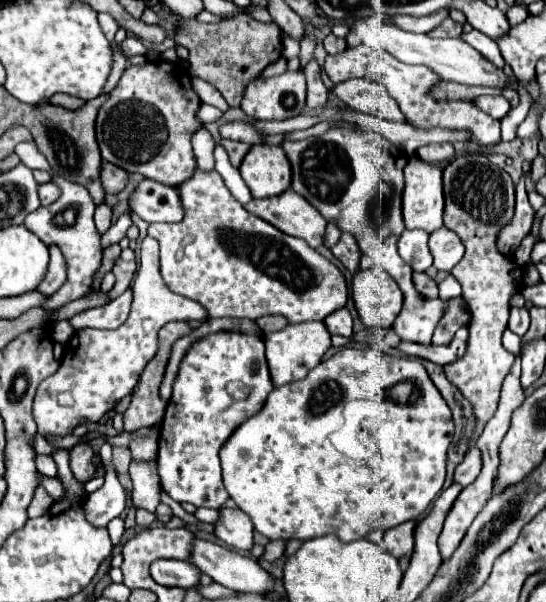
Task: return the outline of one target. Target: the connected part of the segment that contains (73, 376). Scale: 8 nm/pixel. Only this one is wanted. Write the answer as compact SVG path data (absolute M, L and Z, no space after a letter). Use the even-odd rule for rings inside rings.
M150 236L142 240L140 268L136 272L131 289L133 299L128 320L116 330L94 330L94 328L78 330L70 338L70 342L64 346L64 358L58 372L46 378L44 384L38 386L38 392L34 398L34 420L42 436L46 434L66 436L84 418L98 422L110 408L114 408L114 404L122 396L130 394L146 362L156 354L158 330L166 322L208 318L208 312L204 312L200 304L184 296L176 296L166 288L166 284L160 278L158 244ZM153 286L160 286L160 288L156 290L156 296L148 300L149 289L153 289Z

